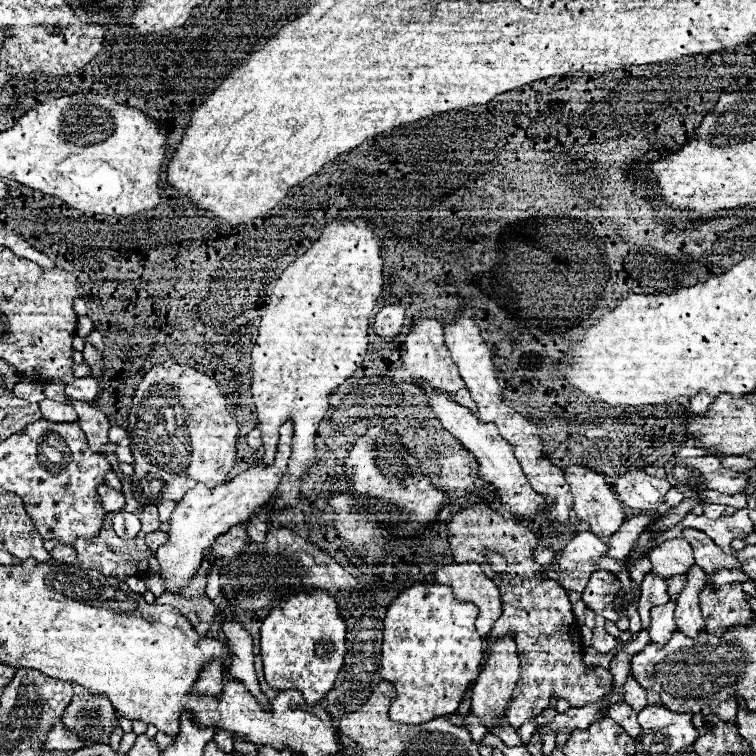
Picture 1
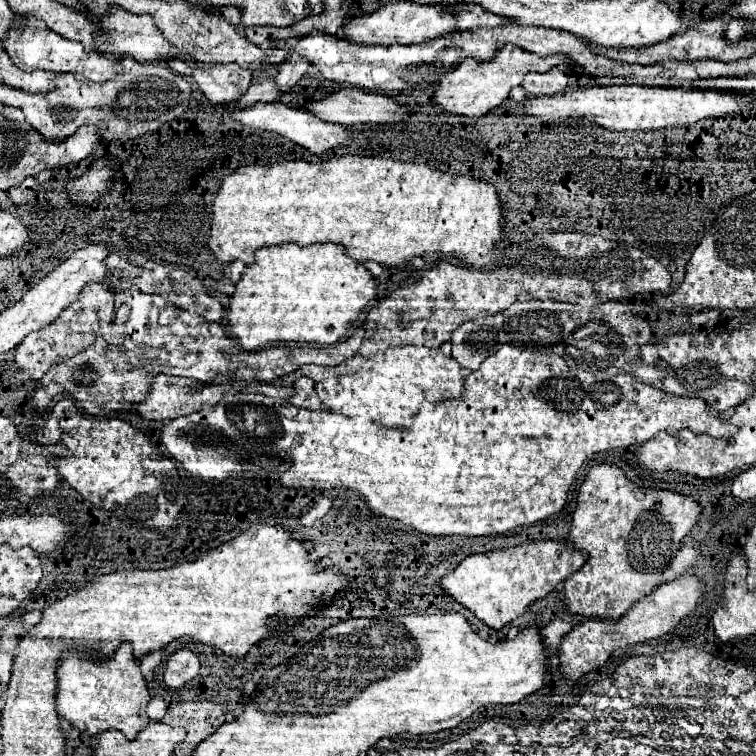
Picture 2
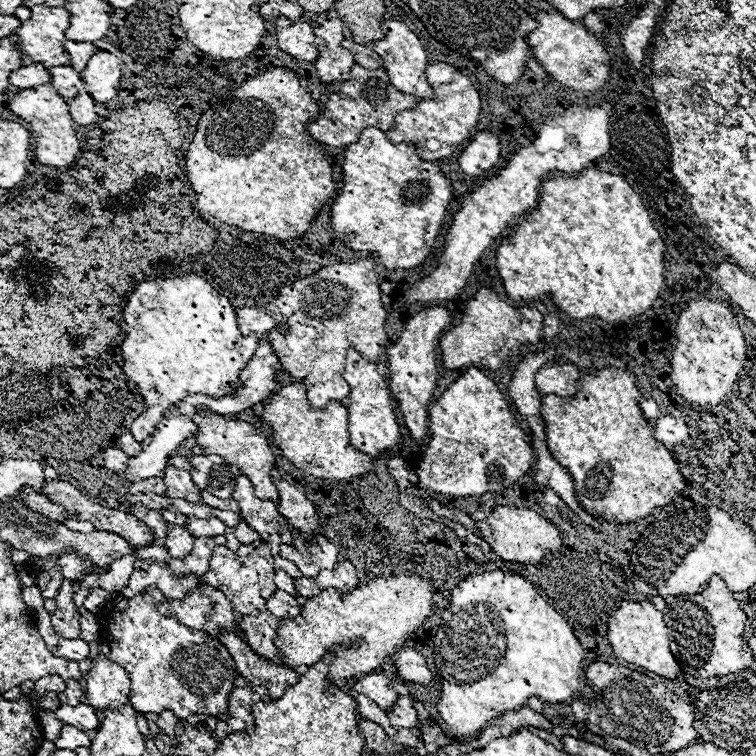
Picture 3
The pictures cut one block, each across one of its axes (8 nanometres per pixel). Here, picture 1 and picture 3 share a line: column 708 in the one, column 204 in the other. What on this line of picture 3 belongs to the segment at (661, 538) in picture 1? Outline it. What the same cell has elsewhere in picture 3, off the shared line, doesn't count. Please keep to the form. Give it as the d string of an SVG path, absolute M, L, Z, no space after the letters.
M188 518L186 524L192 524L192 536L208 536L214 538L216 534L224 534L226 532L226 524L218 518L210 518L210 520L202 520L202 518Z

